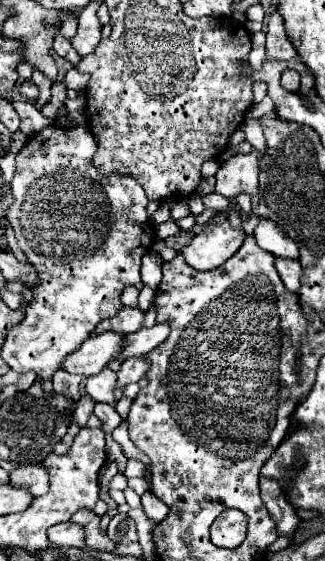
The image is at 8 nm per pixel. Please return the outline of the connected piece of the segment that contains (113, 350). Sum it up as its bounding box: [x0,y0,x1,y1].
[61,331,125,377]

